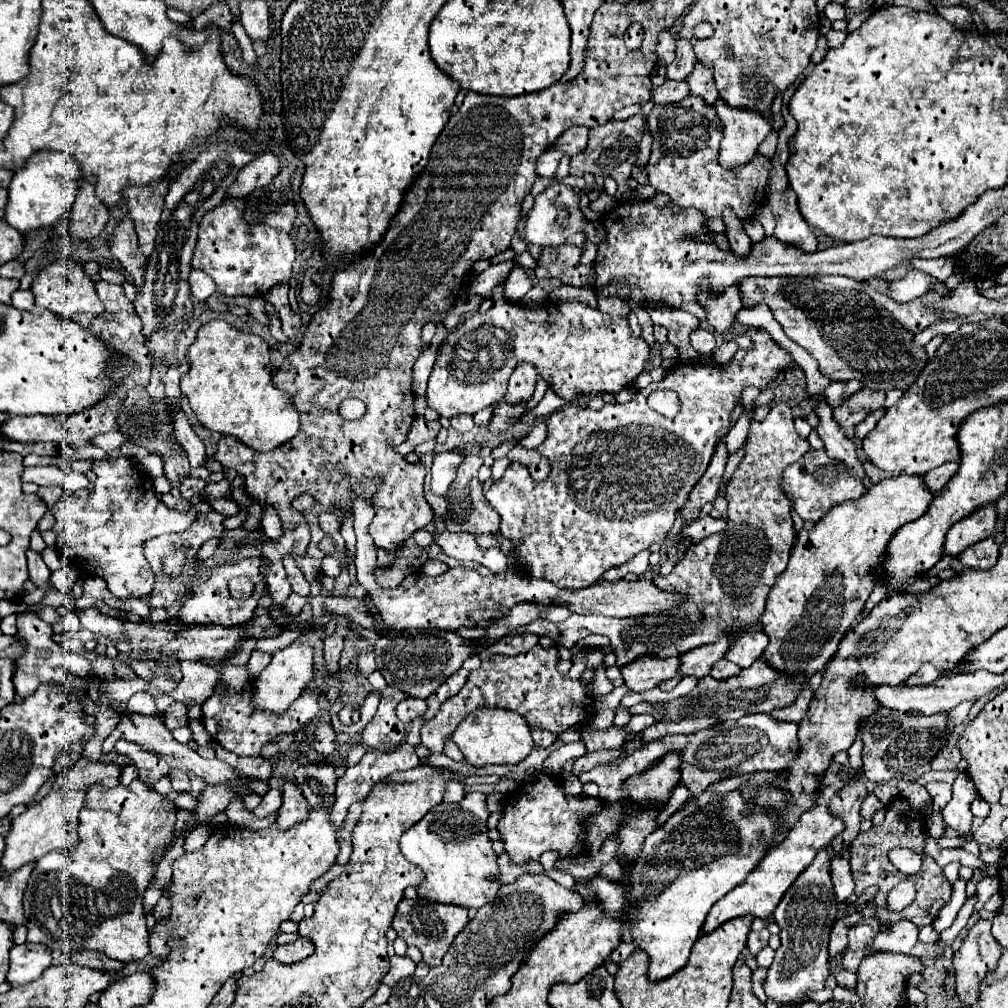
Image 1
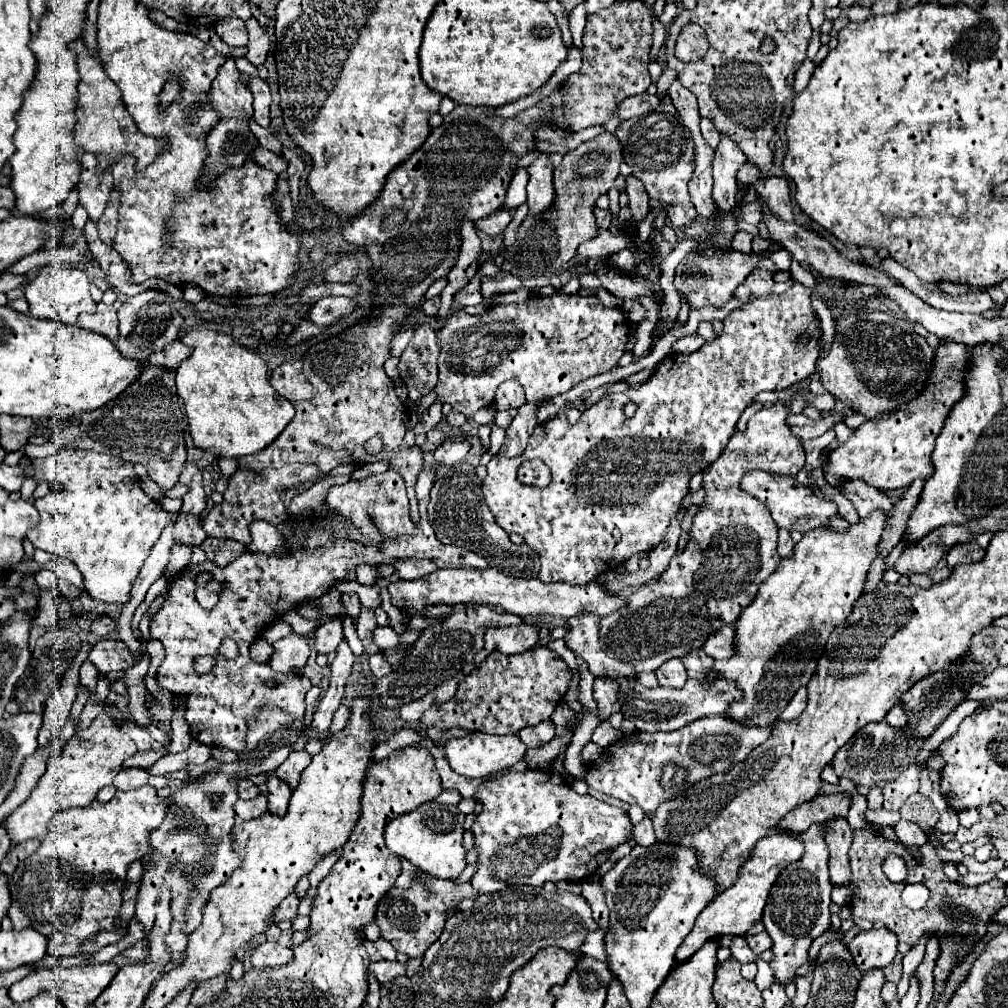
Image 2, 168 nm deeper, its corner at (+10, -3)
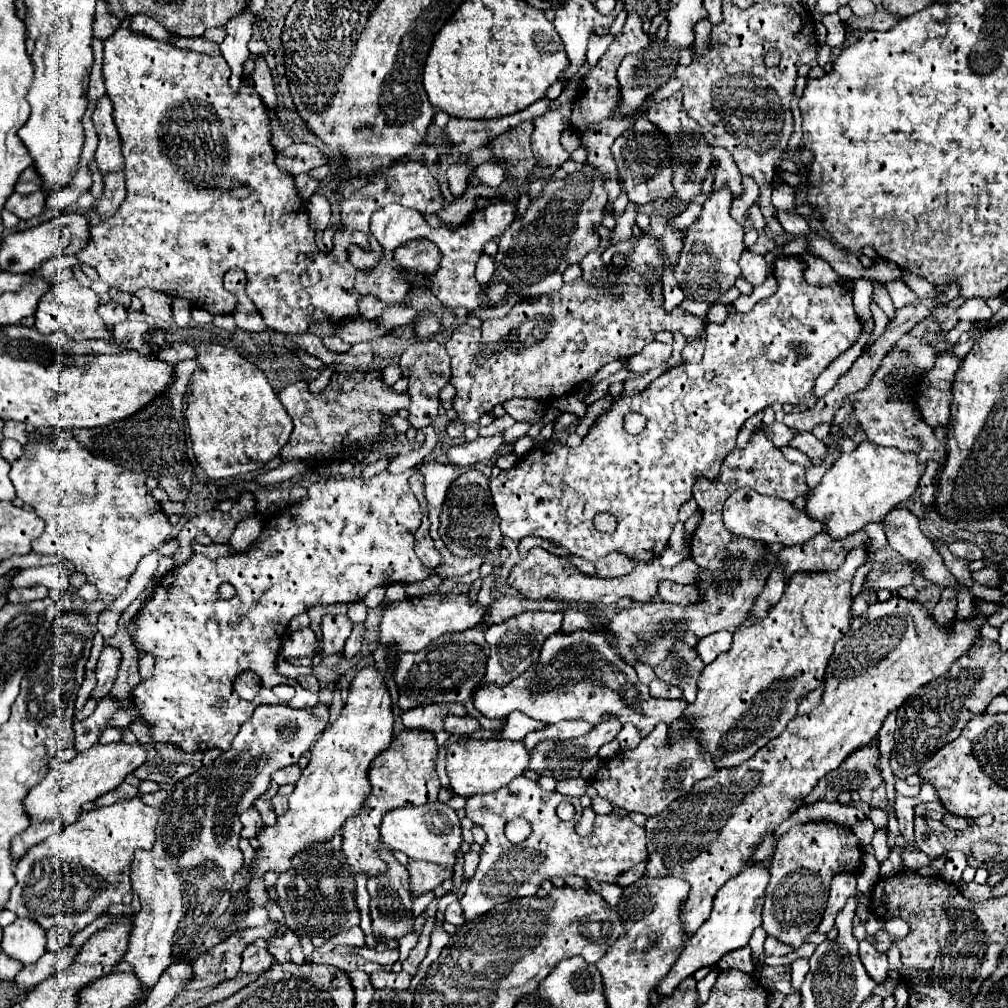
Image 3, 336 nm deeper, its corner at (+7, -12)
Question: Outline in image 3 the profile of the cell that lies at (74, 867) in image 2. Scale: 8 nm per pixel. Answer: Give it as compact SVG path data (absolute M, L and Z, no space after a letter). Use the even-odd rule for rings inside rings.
M140 796L132 800L120 800L106 808L84 812L78 822L54 832L46 842L34 846L20 862L16 862L14 874L18 878L18 884L16 888L12 888L6 908L16 912L20 918L38 922L44 930L62 924L64 928L70 930L70 934L76 934L96 918L104 916L112 904L130 904L132 902L130 862L138 848L144 850L152 848L158 816L160 810L146 806Z

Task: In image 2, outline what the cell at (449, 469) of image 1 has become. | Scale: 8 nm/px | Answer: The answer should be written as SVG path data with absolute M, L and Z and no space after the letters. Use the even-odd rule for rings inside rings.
M443 441L435 449L435 459L439 465L457 465L465 459L469 449L471 449L469 441Z

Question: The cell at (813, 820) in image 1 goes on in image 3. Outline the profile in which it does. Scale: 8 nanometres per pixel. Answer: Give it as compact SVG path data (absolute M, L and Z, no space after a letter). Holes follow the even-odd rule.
M750 862L748 866L744 866L744 870L740 874L736 874L736 878L730 878L720 888L720 894L716 894L716 902L714 902L710 918L690 936L688 946L684 946L684 954L680 954L680 958L676 960L676 966L672 966L672 970L668 972L668 978L664 978L664 982L660 982L658 990L656 990L660 996L672 994L674 988L684 978L692 976L698 968L714 966L724 954L748 944L754 928L758 928L762 924L762 906L764 906L768 882L770 882L770 868L764 864Z

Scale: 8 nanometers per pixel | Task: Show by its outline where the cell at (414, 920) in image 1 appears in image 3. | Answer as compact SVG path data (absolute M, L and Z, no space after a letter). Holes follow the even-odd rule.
M380 848L380 854L384 854L384 860L388 862L388 874L386 876L376 876L368 880L368 892L370 892L370 916L372 916L372 934L376 942L390 942L390 940L400 940L402 936L412 932L414 926L414 896L410 892L410 876L408 870L392 856L390 850Z

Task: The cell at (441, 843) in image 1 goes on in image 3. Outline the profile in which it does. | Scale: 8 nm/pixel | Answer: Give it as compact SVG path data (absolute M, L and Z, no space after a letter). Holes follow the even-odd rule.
M434 802L428 806L416 806L416 808L400 808L392 810L384 816L380 826L382 842L384 846L394 852L404 852L410 860L426 860L432 864L438 864L442 868L454 868L458 860L458 852L462 846L462 828L458 814L442 804Z

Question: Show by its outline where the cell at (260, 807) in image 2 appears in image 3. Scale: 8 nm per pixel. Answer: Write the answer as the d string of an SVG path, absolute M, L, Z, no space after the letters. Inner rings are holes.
M256 808L246 810L246 812L240 816L240 820L244 822L244 830L248 830L248 832L244 834L246 838L252 838L252 834L256 834L256 826L262 824L262 822L260 822L260 816L258 816L258 812L256 812Z

